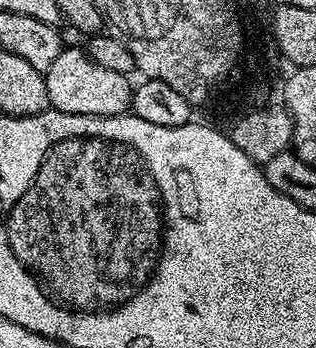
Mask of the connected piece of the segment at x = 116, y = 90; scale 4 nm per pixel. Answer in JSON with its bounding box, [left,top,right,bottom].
[45,47,133,116]

